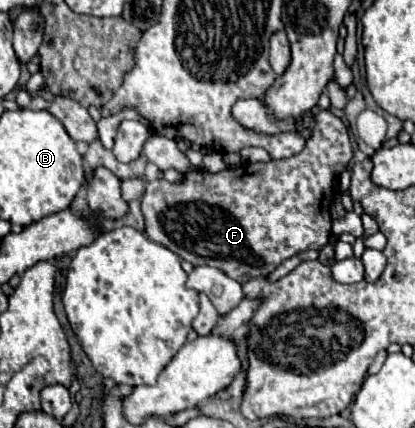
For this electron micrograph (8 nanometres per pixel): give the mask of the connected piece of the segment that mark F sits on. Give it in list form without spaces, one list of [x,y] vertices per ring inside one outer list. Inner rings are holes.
[[[320,110],[316,116],[314,116],[314,130],[312,130],[312,136],[306,140],[306,146],[300,154],[296,156],[290,156],[286,160],[268,160],[268,162],[244,162],[236,168],[224,168],[222,172],[208,172],[204,168],[198,168],[198,170],[188,170],[184,174],[182,180],[178,182],[168,182],[164,178],[160,180],[152,180],[146,184],[146,194],[142,198],[142,214],[144,214],[144,222],[146,222],[146,234],[150,240],[170,248],[174,254],[178,254],[182,260],[188,260],[192,266],[214,266],[214,268],[220,268],[224,274],[228,274],[230,278],[238,280],[238,282],[244,282],[244,280],[250,280],[250,278],[256,278],[256,276],[268,276],[278,264],[282,264],[284,260],[304,252],[304,250],[320,250],[328,244],[328,238],[330,238],[330,226],[332,226],[332,218],[330,218],[330,204],[334,200],[334,186],[336,186],[336,180],[340,176],[340,172],[350,164],[352,160],[352,144],[350,144],[350,138],[348,138],[348,130],[346,126],[342,124],[342,120],[338,116],[334,116],[330,110]]]

